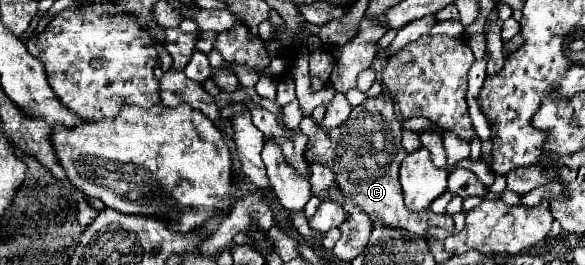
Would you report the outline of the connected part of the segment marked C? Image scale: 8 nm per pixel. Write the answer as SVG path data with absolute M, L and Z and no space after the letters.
M376 96L364 100L358 108L350 112L350 118L334 128L334 130L320 130L312 118L304 118L300 122L300 130L308 134L308 162L320 162L330 166L336 174L336 182L340 184L342 192L354 200L356 206L372 218L382 218L384 226L404 228L418 236L426 236L430 228L452 228L452 218L444 214L434 214L430 208L422 212L410 212L404 204L402 189L398 182L398 168L406 150L402 148L402 126L396 120L394 104L390 96Z

